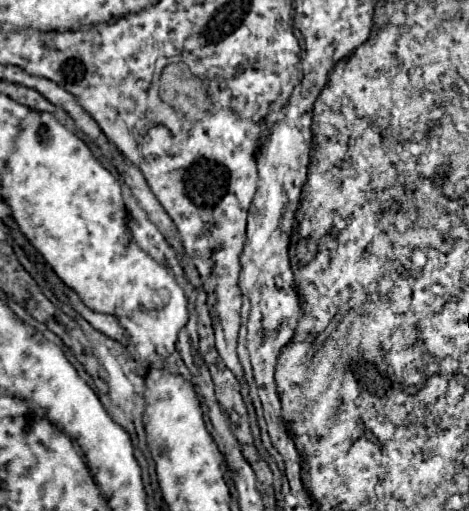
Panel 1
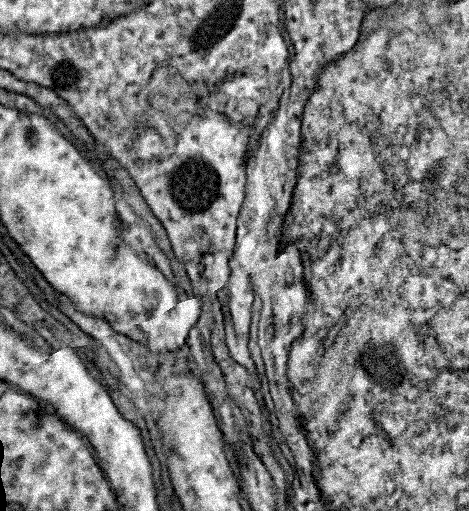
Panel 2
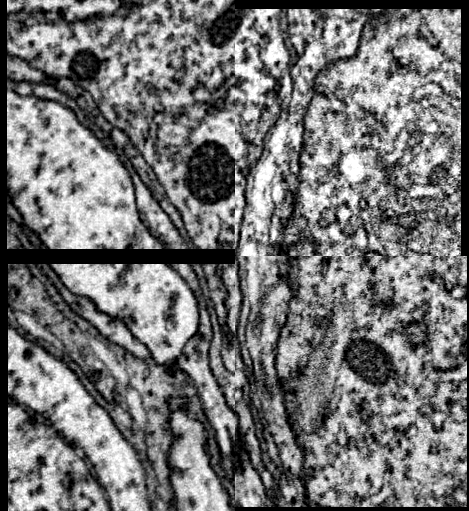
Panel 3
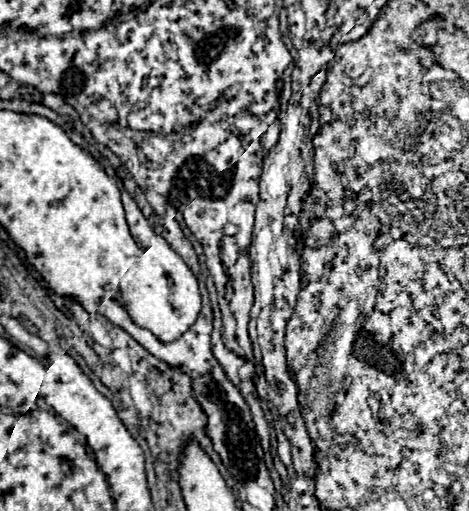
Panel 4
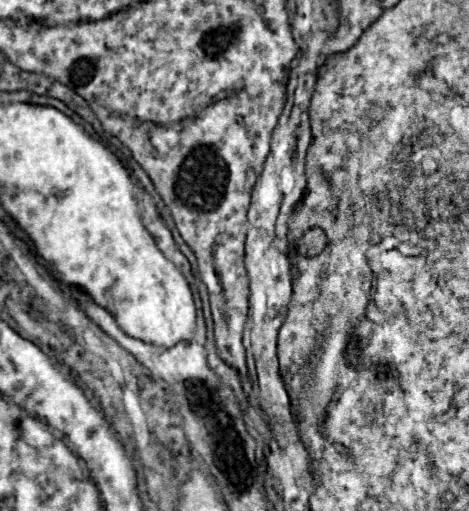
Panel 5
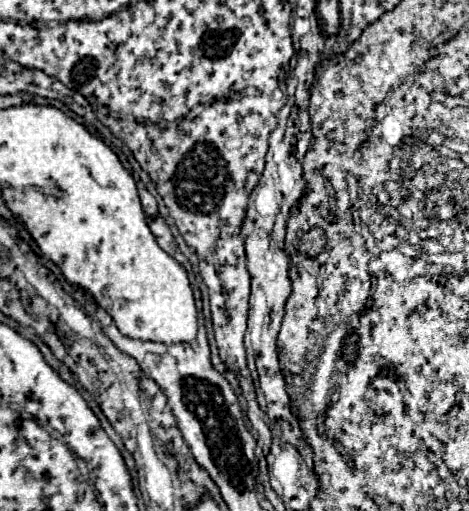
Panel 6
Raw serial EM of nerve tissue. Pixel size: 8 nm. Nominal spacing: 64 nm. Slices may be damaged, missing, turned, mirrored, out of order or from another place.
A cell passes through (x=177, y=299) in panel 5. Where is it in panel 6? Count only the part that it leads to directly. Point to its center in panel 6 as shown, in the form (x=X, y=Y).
(x=71, y=190)

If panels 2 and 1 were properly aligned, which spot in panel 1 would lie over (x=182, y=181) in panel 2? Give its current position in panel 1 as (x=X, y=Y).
(x=193, y=177)

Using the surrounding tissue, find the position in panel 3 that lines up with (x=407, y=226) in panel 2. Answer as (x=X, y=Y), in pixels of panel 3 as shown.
(x=387, y=239)

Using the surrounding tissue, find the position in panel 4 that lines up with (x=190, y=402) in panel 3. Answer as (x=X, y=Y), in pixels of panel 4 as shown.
(x=191, y=384)

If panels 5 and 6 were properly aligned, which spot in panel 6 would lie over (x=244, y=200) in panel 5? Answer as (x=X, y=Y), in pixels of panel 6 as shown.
(x=244, y=200)

